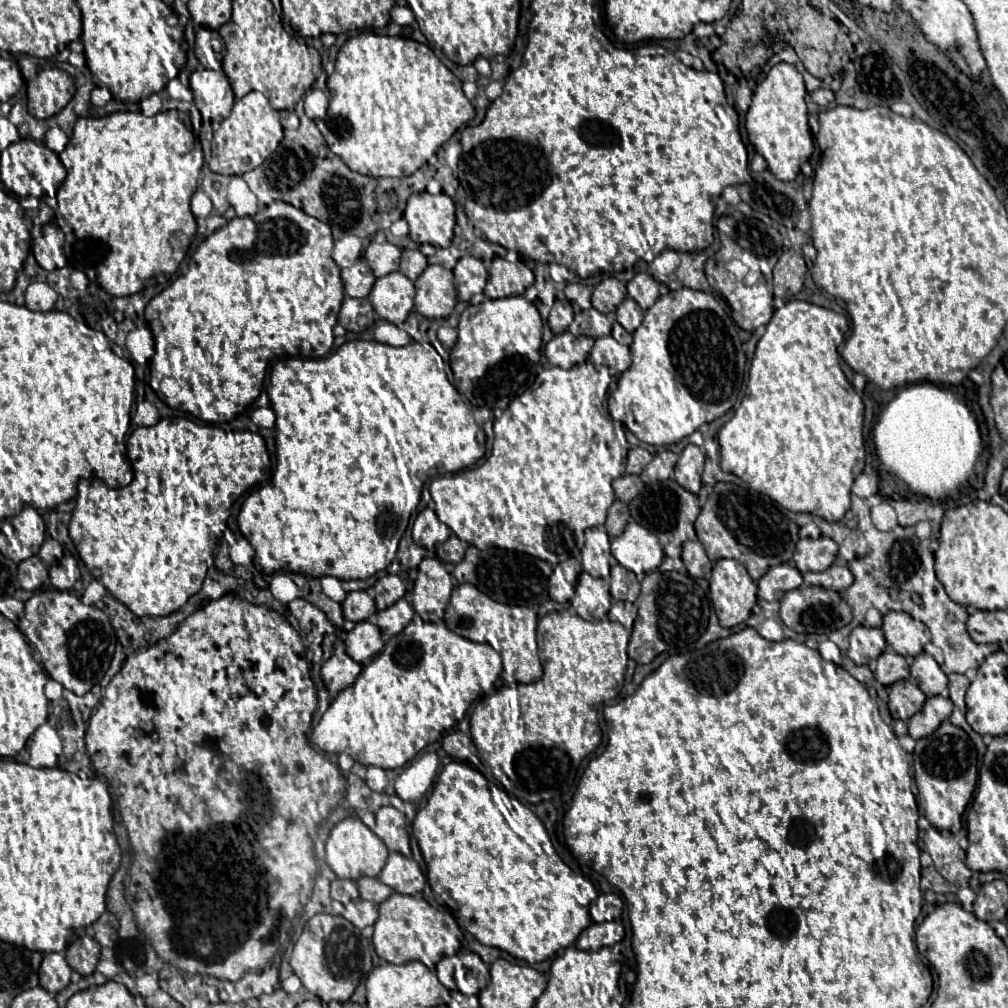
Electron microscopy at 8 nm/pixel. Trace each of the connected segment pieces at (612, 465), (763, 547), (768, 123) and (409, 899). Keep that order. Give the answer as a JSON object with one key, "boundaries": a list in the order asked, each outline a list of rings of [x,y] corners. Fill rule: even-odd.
{"boundaries":[[[[578,364],[570,370],[564,368],[546,368],[538,374],[534,384],[518,396],[510,406],[504,410],[504,414],[494,420],[494,448],[491,454],[478,466],[462,470],[455,474],[436,477],[430,484],[429,491],[435,503],[436,516],[440,522],[444,522],[462,542],[476,546],[478,550],[486,550],[491,547],[504,548],[504,550],[516,550],[530,554],[534,558],[546,560],[552,566],[558,566],[560,562],[568,558],[580,560],[580,550],[584,546],[584,530],[592,526],[602,526],[606,520],[606,512],[614,502],[614,490],[612,490],[612,480],[620,478],[624,474],[624,463],[627,452],[630,448],[626,439],[625,428],[622,423],[615,421],[609,415],[606,408],[606,396],[610,385],[610,372],[606,366],[592,366],[592,364]]],[[[726,482],[714,486],[714,494],[702,506],[702,512],[694,526],[698,540],[704,544],[712,562],[734,558],[746,566],[748,574],[754,580],[764,576],[764,572],[774,564],[792,560],[798,542],[798,526],[780,512],[776,502],[754,490],[744,490],[736,484]]],[[[780,62],[758,84],[752,96],[752,106],[746,114],[748,140],[766,158],[770,172],[780,180],[794,180],[800,172],[800,166],[814,152],[814,140],[808,128],[806,94],[808,92],[802,74],[792,64]]],[[[394,892],[388,900],[380,904],[380,916],[374,924],[372,945],[376,954],[390,964],[406,964],[418,960],[430,970],[442,960],[442,956],[452,956],[460,950],[462,932],[450,912],[432,908],[426,900],[418,896],[406,896]]]]}

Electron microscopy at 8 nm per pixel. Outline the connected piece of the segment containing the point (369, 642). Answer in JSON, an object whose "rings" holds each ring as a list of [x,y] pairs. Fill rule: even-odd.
{"rings":[[[358,622],[354,630],[348,632],[346,636],[346,654],[366,666],[376,654],[380,654],[384,642],[380,636],[380,628],[366,622]]]}

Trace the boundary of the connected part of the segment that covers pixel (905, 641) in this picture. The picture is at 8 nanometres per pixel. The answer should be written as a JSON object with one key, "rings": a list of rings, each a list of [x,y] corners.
{"rings":[[[888,612],[882,632],[888,646],[900,656],[918,656],[930,642],[930,630],[904,612]]]}

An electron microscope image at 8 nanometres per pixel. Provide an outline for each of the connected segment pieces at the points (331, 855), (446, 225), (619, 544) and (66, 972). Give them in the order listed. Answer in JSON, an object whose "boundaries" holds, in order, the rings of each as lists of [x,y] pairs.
{"boundaries":[[[[348,816],[342,822],[338,822],[326,842],[326,864],[334,870],[338,878],[348,880],[360,880],[362,876],[378,876],[388,860],[388,848],[386,844],[366,826],[358,816]]],[[[428,192],[412,194],[404,210],[404,218],[410,228],[410,238],[416,244],[432,244],[438,248],[448,248],[454,236],[454,202],[444,192],[432,196]]],[[[630,522],[626,530],[612,540],[612,556],[626,570],[632,570],[638,578],[642,578],[662,564],[664,550],[656,534],[636,522]]],[[[44,954],[40,966],[40,986],[52,994],[64,990],[70,984],[72,968],[68,966],[64,954]]]]}

